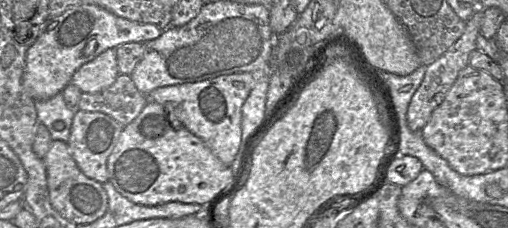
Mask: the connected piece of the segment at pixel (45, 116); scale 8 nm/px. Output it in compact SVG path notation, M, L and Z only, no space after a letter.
M62 92L46 100L35 100L35 108L38 121L48 128L52 140L68 144L75 112L67 107Z

